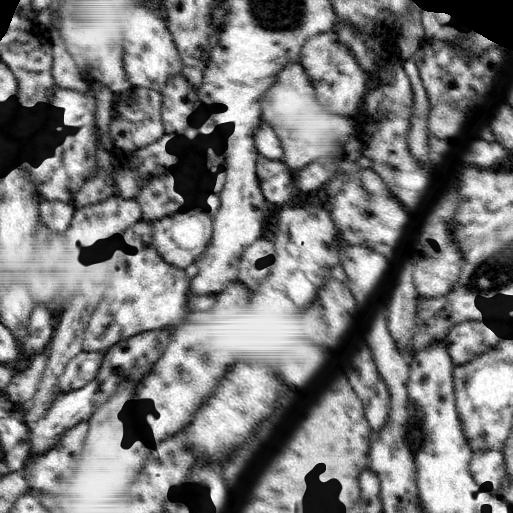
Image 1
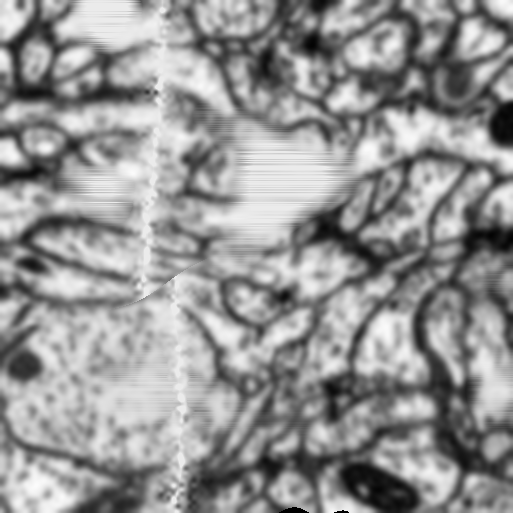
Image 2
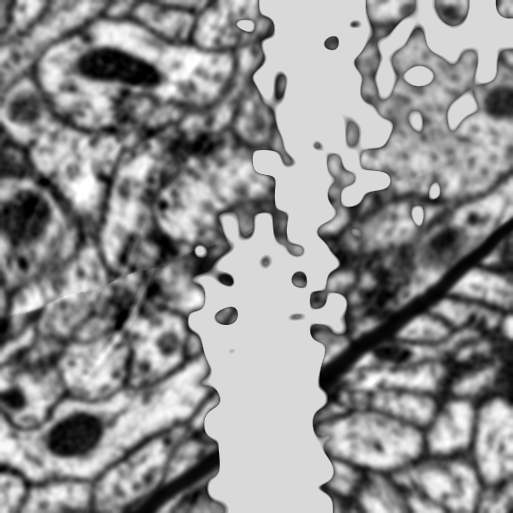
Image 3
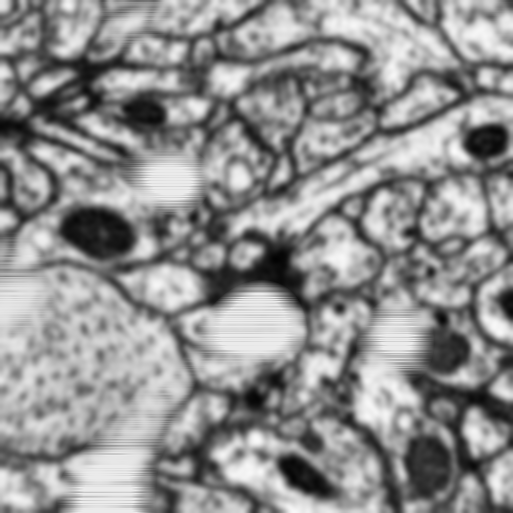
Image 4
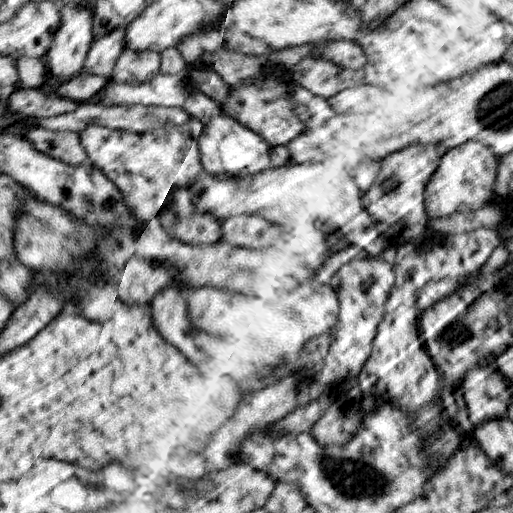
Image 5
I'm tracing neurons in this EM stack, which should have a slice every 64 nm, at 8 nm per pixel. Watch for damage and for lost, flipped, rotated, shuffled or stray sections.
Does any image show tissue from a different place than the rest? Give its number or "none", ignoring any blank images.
none

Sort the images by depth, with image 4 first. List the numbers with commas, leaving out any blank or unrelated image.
4, 3, 5, 1, 2

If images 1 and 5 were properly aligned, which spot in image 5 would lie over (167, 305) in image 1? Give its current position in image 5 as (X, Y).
(150, 198)

